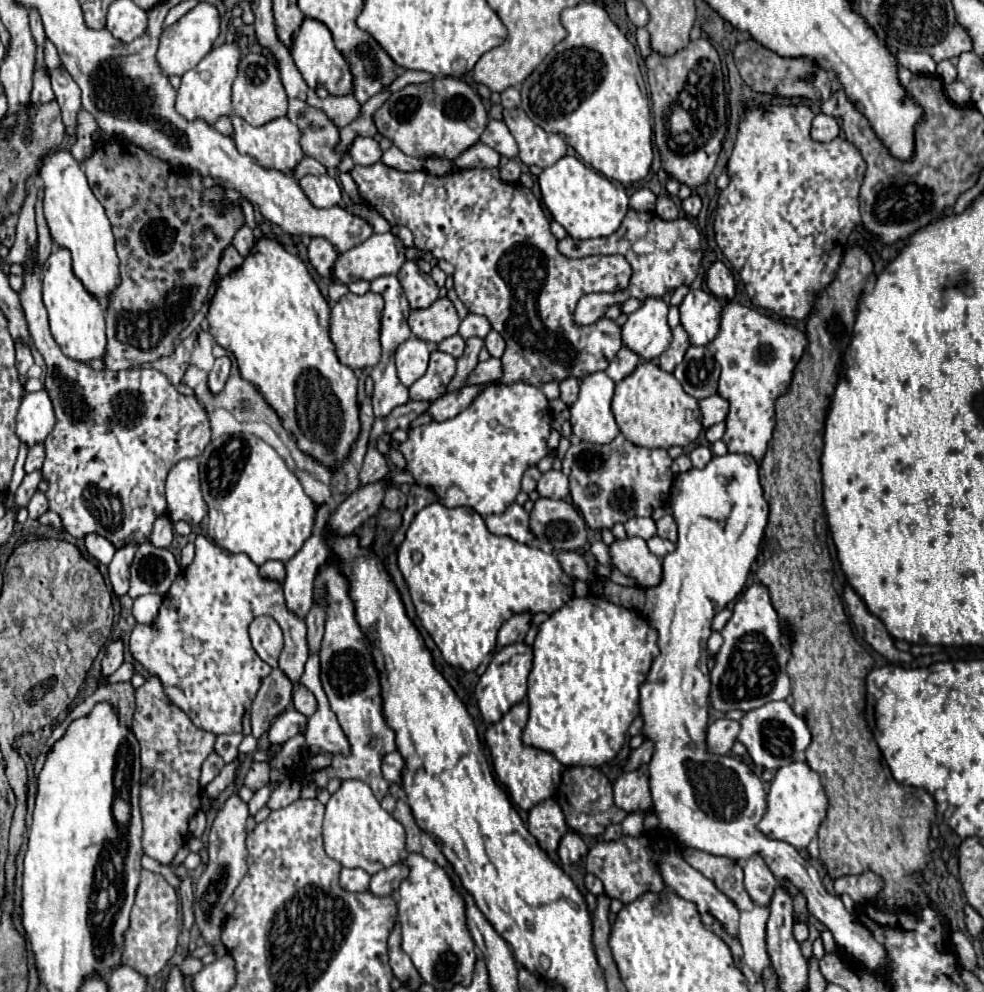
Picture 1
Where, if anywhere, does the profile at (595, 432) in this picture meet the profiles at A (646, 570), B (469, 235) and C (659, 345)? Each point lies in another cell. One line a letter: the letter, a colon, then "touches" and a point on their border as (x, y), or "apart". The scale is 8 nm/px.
A: apart
B: touches (590, 373)
C: apart

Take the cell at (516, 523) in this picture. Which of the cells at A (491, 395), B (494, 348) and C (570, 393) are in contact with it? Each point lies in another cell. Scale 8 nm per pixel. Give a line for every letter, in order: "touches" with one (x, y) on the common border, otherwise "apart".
A: touches (501, 512)
B: apart
C: apart

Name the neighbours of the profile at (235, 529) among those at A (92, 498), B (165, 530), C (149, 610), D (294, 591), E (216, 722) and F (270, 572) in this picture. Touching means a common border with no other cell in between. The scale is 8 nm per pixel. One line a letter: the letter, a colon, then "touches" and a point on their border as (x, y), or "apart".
A: touches (204, 448)
B: apart
C: apart
D: touches (300, 547)
E: touches (230, 552)
F: touches (271, 559)

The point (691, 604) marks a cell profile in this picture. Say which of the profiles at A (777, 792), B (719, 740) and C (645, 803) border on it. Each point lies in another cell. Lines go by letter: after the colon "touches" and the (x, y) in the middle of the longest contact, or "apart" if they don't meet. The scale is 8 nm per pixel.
A: touches (778, 838)
B: touches (708, 749)
C: touches (649, 790)

